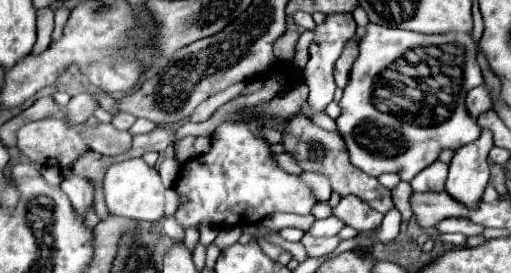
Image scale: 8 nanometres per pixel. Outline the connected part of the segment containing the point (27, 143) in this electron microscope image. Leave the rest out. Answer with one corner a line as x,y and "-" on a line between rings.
41,119
23,125
17,133
17,147
35,165
63,167
89,151
81,135
59,119

